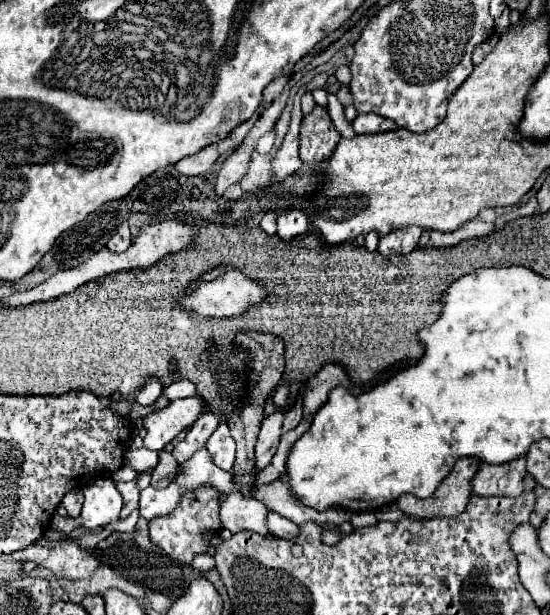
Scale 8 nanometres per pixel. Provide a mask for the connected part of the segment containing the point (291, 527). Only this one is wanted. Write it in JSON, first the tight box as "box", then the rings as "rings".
{"box":[268,512,298,540],"rings":[[[270,512],[270,514],[268,514],[268,528],[270,528],[270,532],[272,532],[274,536],[278,536],[278,538],[290,540],[290,538],[296,538],[296,536],[298,536],[298,526],[296,526],[294,522],[290,522],[288,518],[282,518],[282,516],[276,514],[276,512]]]}

